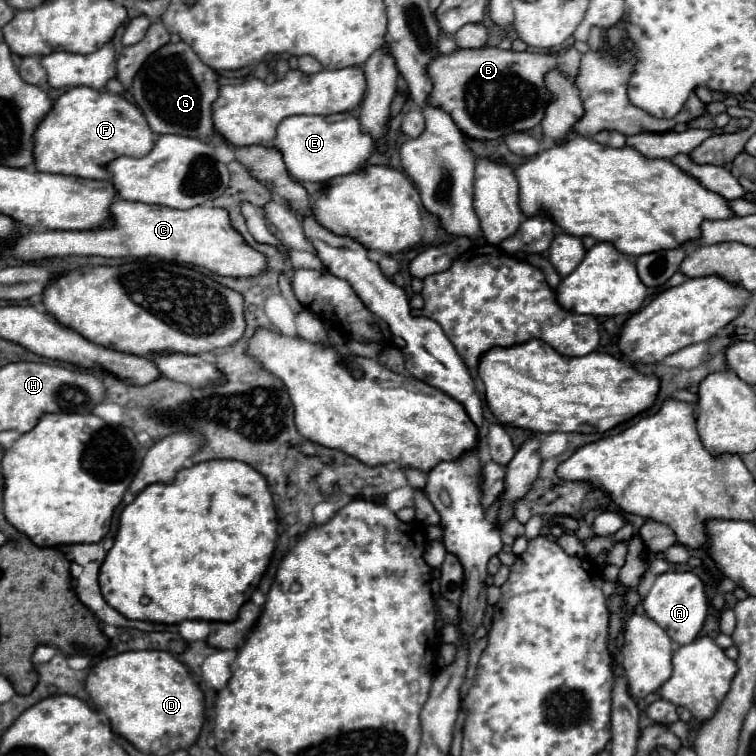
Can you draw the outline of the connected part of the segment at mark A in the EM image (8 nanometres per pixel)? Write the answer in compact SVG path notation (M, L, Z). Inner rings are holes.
M667 571L657 577L651 591L643 599L643 607L645 607L645 613L659 627L663 627L675 643L679 643L679 645L691 643L699 635L699 631L705 623L707 611L709 611L705 583L693 571Z

